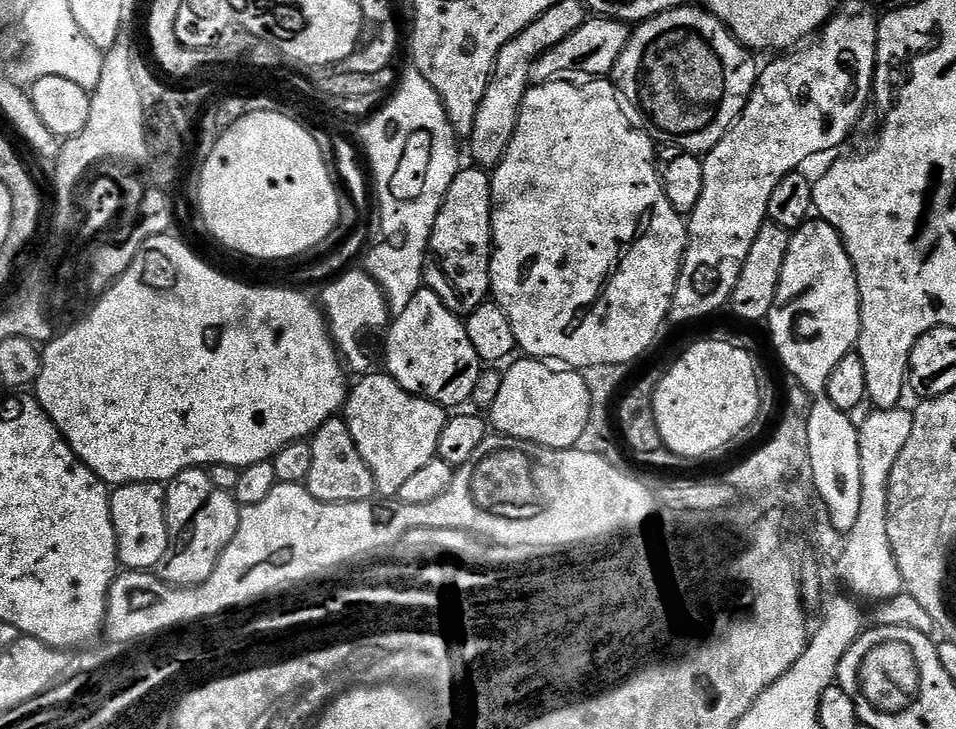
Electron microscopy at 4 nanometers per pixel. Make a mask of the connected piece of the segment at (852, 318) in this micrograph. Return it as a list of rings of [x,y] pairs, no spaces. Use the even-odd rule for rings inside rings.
[[[810,218],[791,233],[778,294],[766,324],[786,372],[811,394],[827,389],[834,366],[859,343],[861,308],[856,272],[841,236],[825,220]]]

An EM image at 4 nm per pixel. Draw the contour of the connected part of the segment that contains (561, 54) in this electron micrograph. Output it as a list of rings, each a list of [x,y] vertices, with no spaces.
[[[592,18],[574,30],[570,38],[558,42],[532,64],[532,84],[548,84],[561,78],[604,78],[615,68],[622,50],[628,44],[629,25],[619,20]]]

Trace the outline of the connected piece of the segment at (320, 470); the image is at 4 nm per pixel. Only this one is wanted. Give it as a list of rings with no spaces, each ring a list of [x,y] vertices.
[[[333,418],[326,421],[310,438],[310,443],[312,461],[306,487],[310,495],[318,498],[318,502],[362,502],[372,500],[377,495],[374,474],[370,474],[370,466],[366,466],[362,454],[358,454],[358,446],[354,446],[347,420]]]

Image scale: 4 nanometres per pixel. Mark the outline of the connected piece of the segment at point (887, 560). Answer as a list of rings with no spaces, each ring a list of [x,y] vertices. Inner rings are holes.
[[[902,409],[874,410],[859,428],[862,498],[856,524],[847,534],[840,568],[843,569],[842,580],[845,585],[848,584],[860,597],[874,600],[873,602],[891,600],[904,590],[904,580],[893,556],[887,530],[889,475],[913,430],[912,412],[909,409]]]

